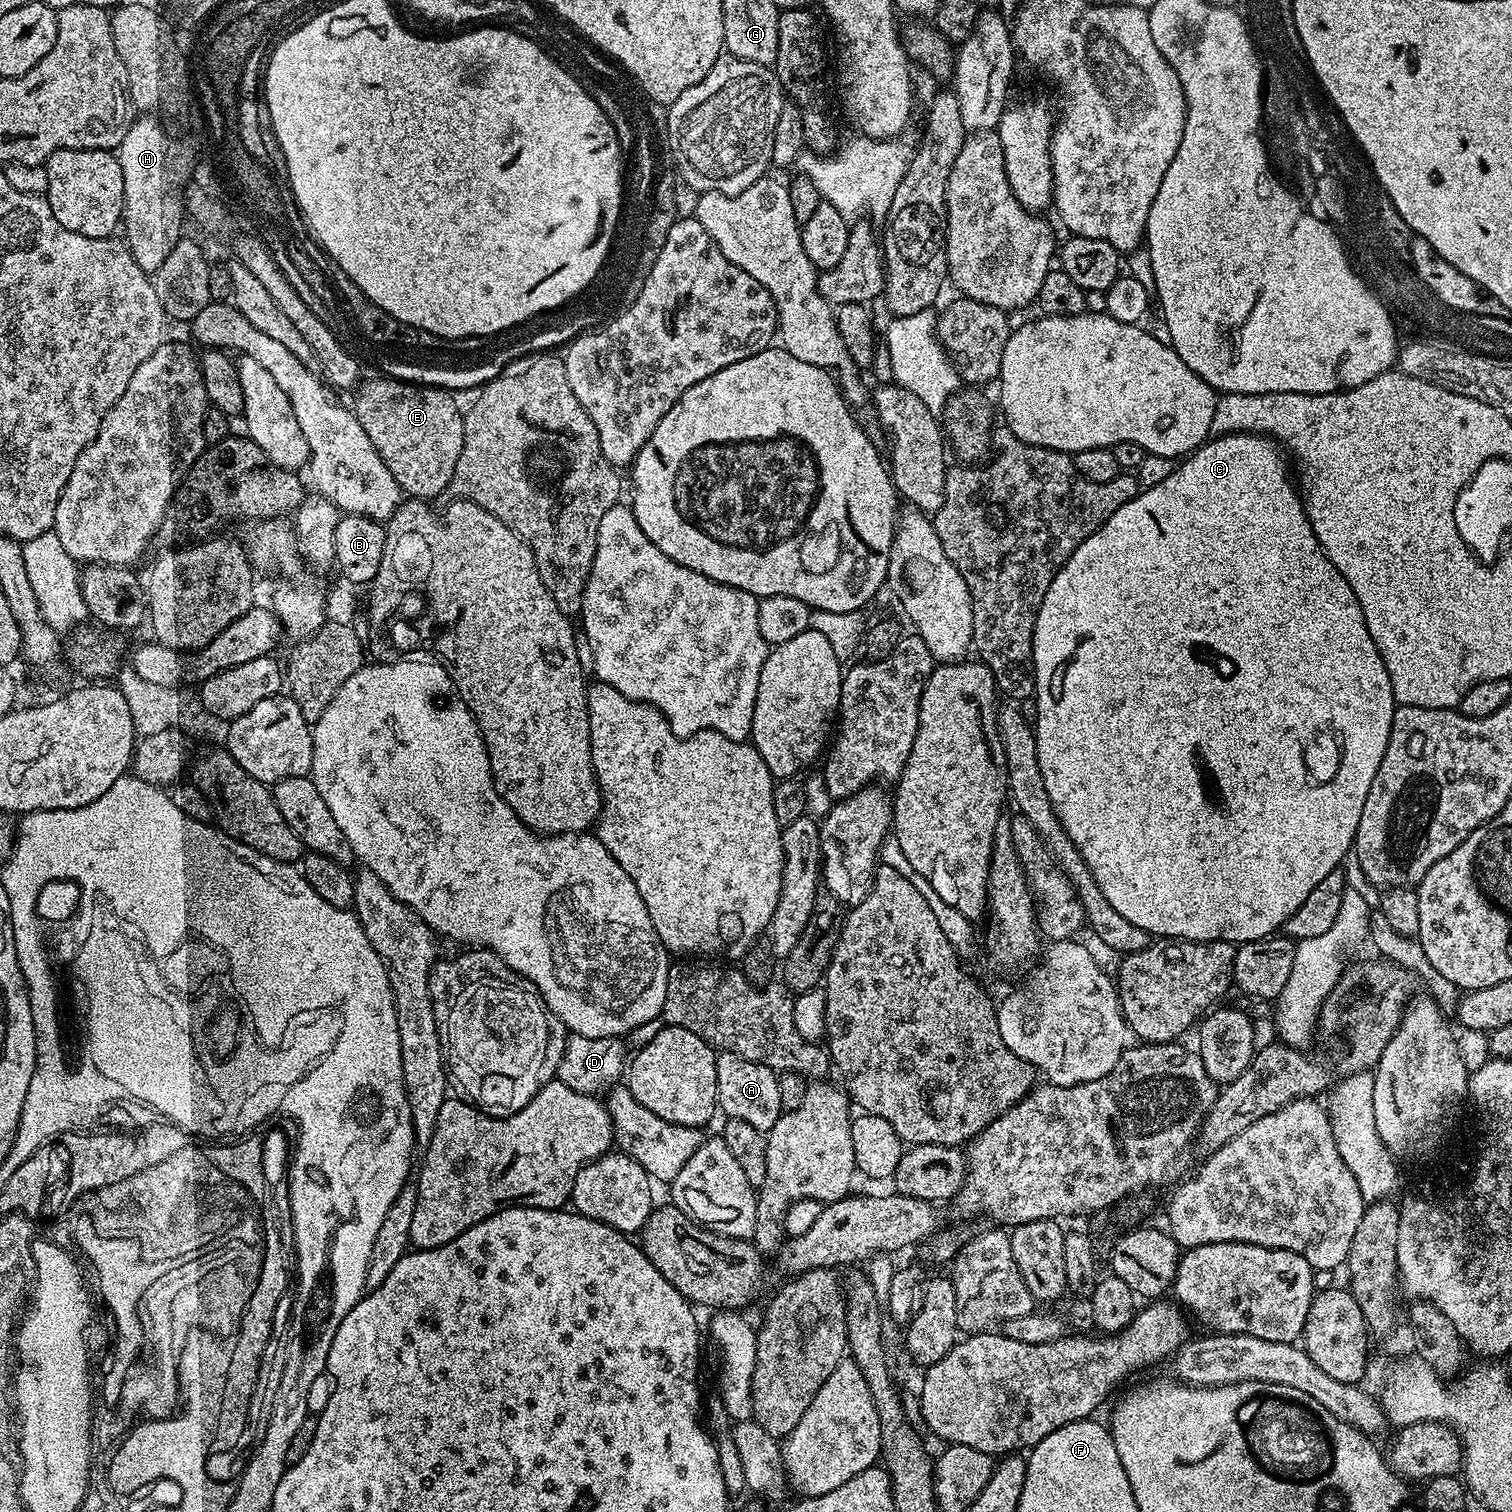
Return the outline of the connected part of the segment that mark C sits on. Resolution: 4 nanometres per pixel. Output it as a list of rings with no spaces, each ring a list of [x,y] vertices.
[[[1255,432],[1220,434],[1201,444],[1195,452],[1188,453],[1183,463],[1168,478],[1156,486],[1137,491],[1133,500],[1126,502],[1126,506],[1118,506],[1118,510],[1110,514],[1108,521],[1097,532],[1090,534],[1090,538],[1077,546],[1074,554],[1070,554],[1070,558],[1050,582],[1046,598],[1042,598],[1042,606],[1035,617],[1032,639],[1032,662],[1036,673],[1034,731],[1038,746],[1038,766],[1042,766],[1042,782],[1046,782],[1046,794],[1050,794],[1050,802],[1062,826],[1066,828],[1066,834],[1072,839],[1074,846],[1078,846],[1082,858],[1086,858],[1086,866],[1090,866],[1094,882],[1102,886],[1106,902],[1110,902],[1110,906],[1114,906],[1114,910],[1118,910],[1122,918],[1134,922],[1134,926],[1142,926],[1142,930],[1146,930],[1152,938],[1224,940],[1227,944],[1239,946],[1279,933],[1290,914],[1294,914],[1294,910],[1302,906],[1306,894],[1310,894],[1310,890],[1314,890],[1314,886],[1318,886],[1318,882],[1322,882],[1326,874],[1337,871],[1344,855],[1353,851],[1358,822],[1362,818],[1362,806],[1366,806],[1366,794],[1370,794],[1370,782],[1374,782],[1374,774],[1378,774],[1378,766],[1382,766],[1382,754],[1386,754],[1386,742],[1390,742],[1390,726],[1394,722],[1398,705],[1390,686],[1390,674],[1386,674],[1386,662],[1382,662],[1382,654],[1378,654],[1378,646],[1374,646],[1374,638],[1370,638],[1370,630],[1366,630],[1366,618],[1362,614],[1362,606],[1358,606],[1354,590],[1350,590],[1350,582],[1346,582],[1346,578],[1338,574],[1330,558],[1326,558],[1308,521],[1301,493],[1293,477],[1292,480],[1288,477],[1284,460],[1286,461],[1285,453],[1275,440],[1270,440],[1267,436],[1257,436]]]

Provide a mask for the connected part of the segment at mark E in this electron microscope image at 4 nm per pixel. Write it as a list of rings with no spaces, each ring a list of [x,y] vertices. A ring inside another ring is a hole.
[[[377,374],[373,380],[365,379],[363,383],[355,389],[356,397],[350,401],[350,408],[358,422],[361,423],[362,429],[366,430],[366,435],[370,438],[370,442],[374,442],[374,450],[378,450],[378,454],[382,458],[382,462],[386,462],[386,468],[390,470],[390,474],[394,474],[394,478],[398,482],[401,493],[407,494],[409,497],[425,502],[435,501],[435,496],[440,496],[449,491],[454,478],[454,466],[458,466],[458,454],[462,454],[462,438],[464,437],[464,412],[462,408],[456,405],[457,398],[451,391],[447,391],[438,387],[421,386],[415,383],[408,383],[404,380],[396,380],[385,374]]]

